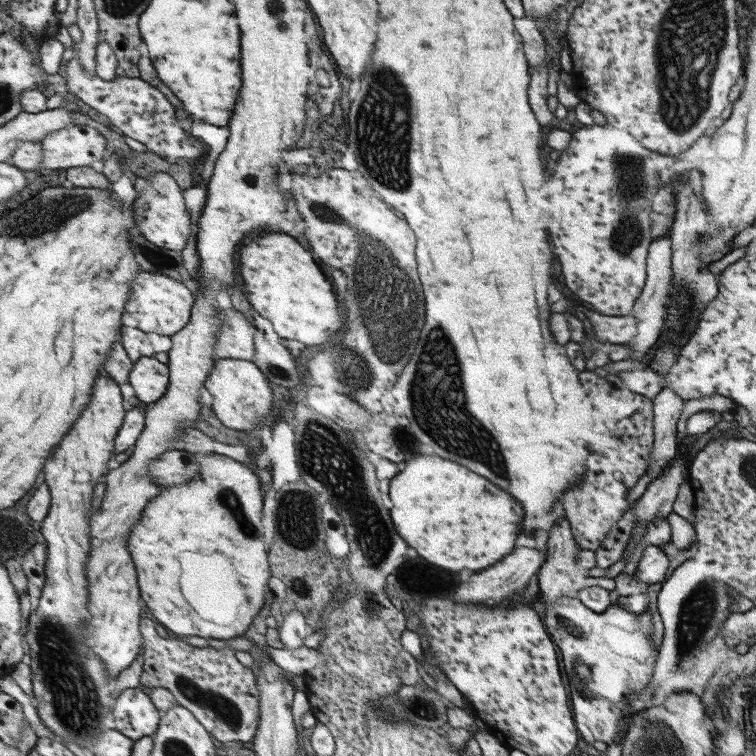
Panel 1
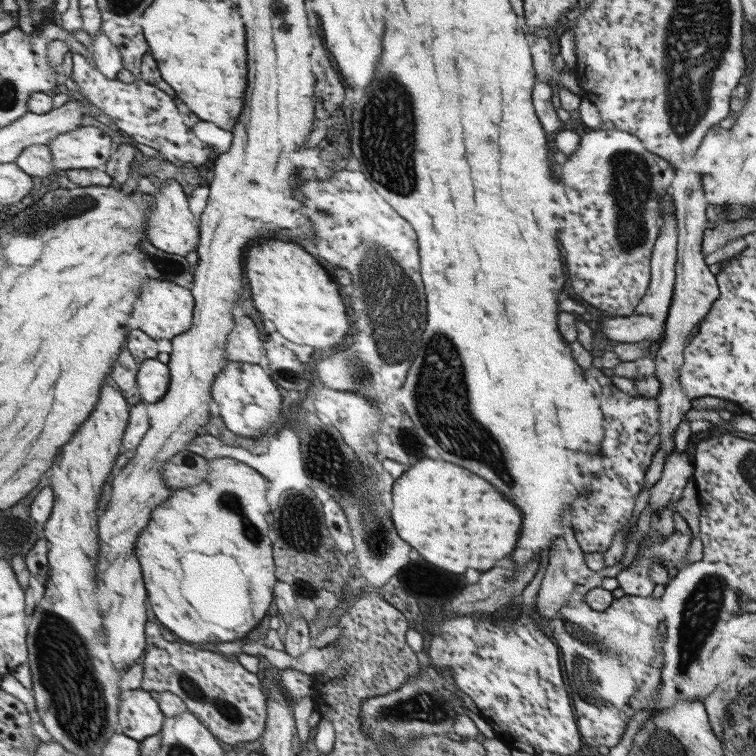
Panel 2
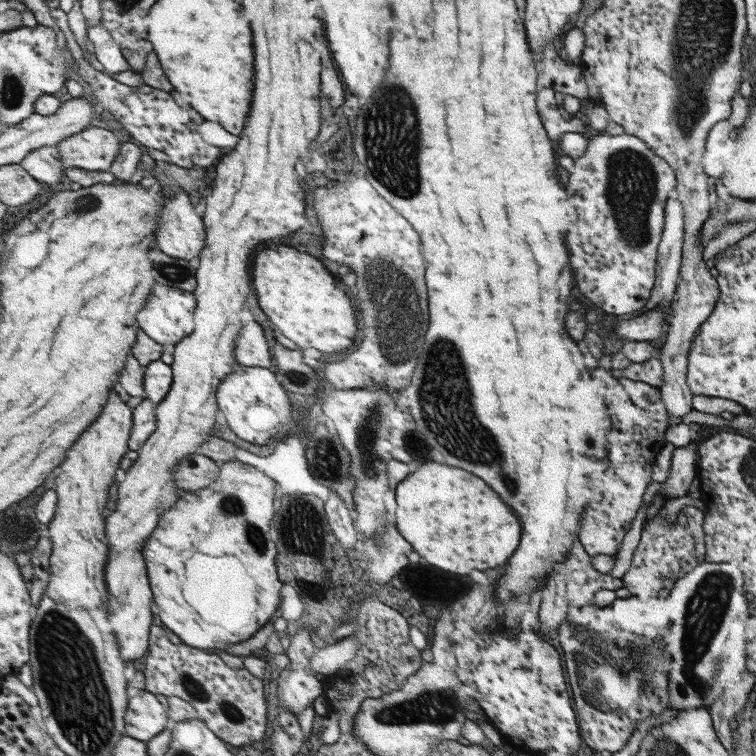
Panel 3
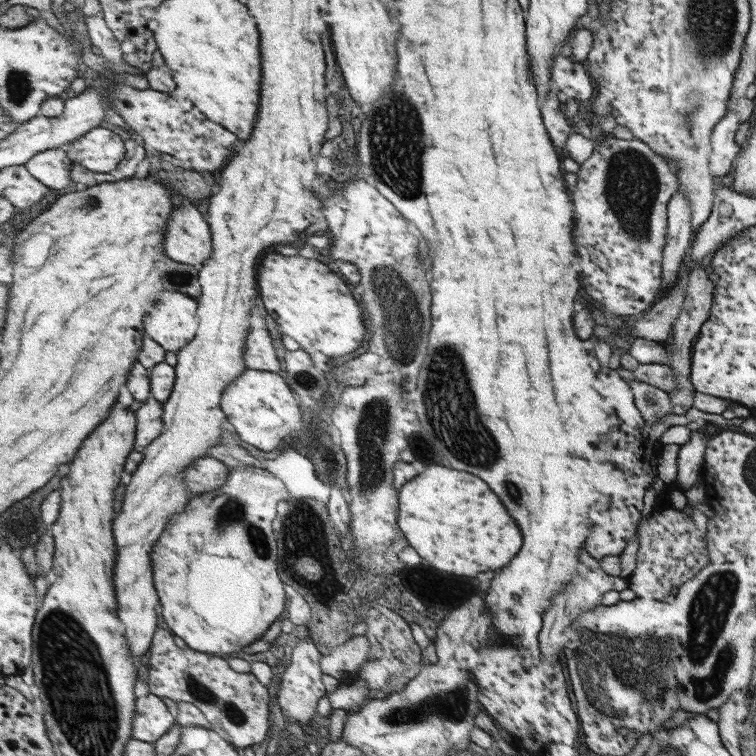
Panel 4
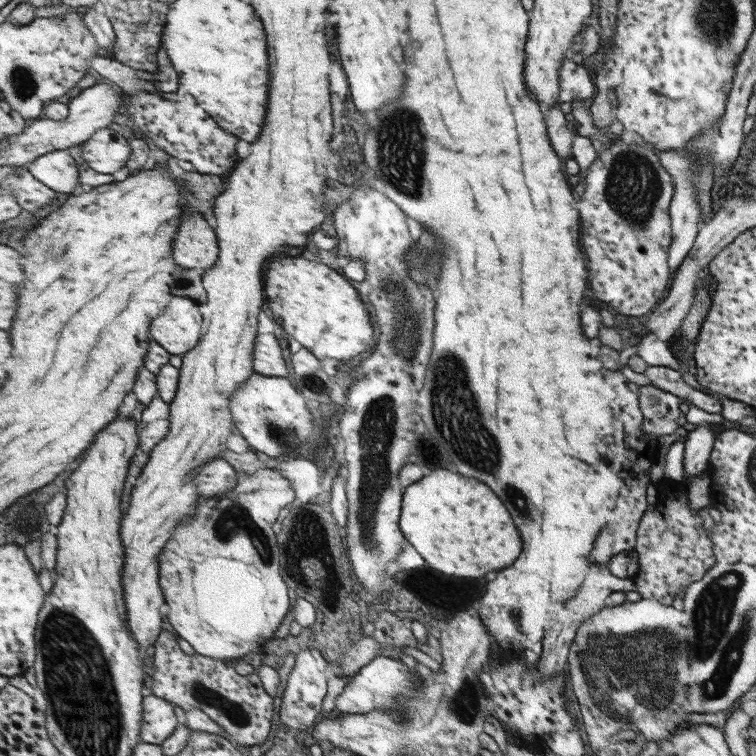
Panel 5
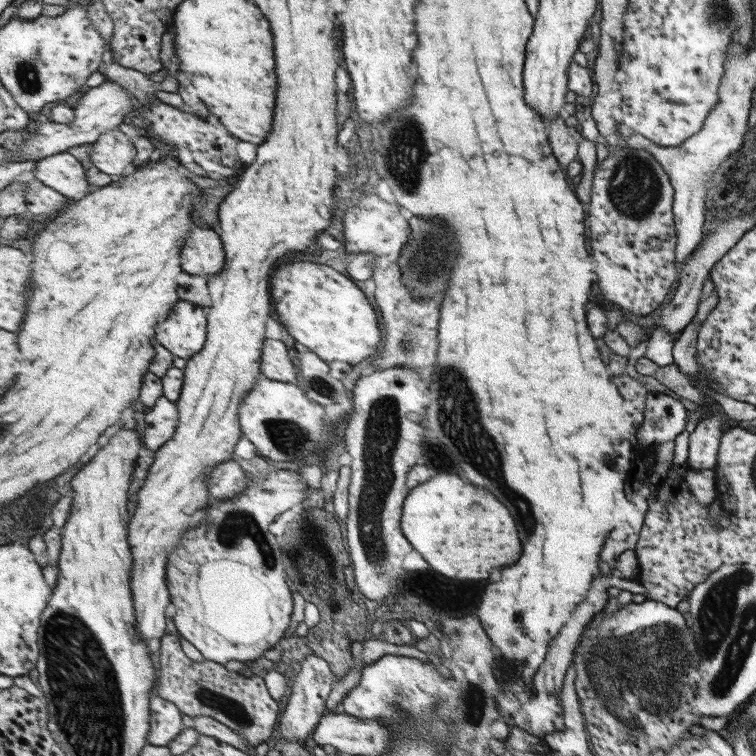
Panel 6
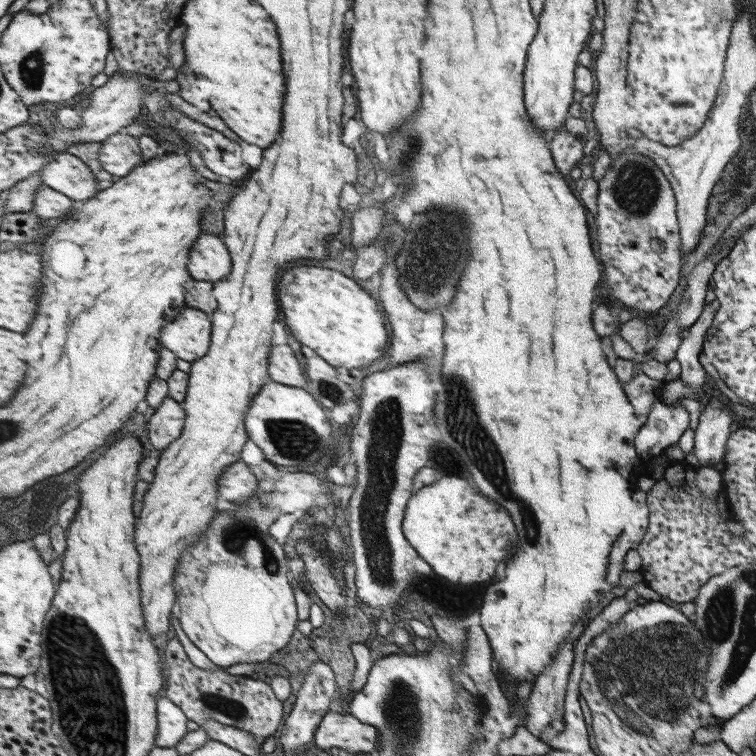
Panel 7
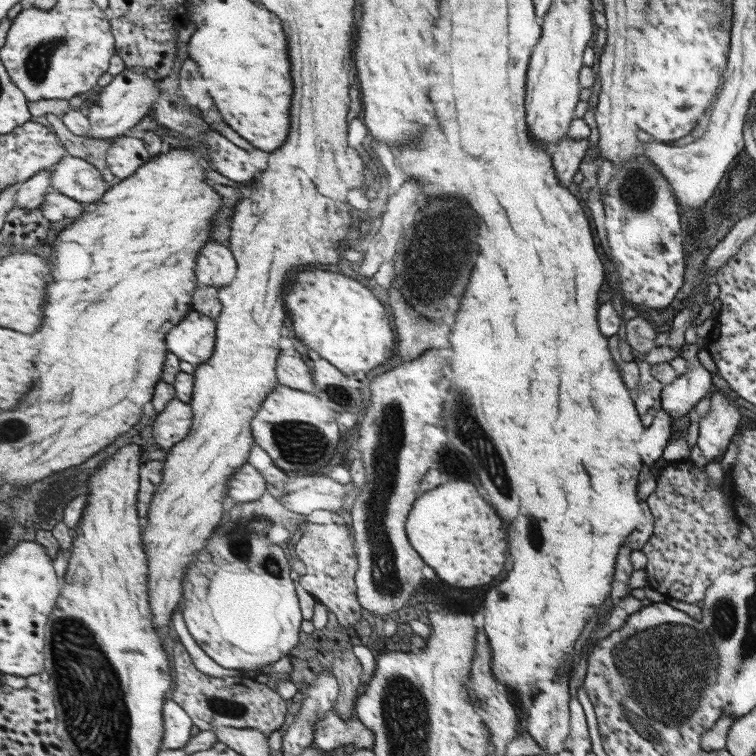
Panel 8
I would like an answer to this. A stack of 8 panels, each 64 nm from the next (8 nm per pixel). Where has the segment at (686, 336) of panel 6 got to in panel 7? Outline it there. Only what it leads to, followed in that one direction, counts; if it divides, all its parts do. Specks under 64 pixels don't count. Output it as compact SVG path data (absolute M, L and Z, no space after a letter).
M717 299L705 305L698 320L690 326L690 335L682 339L681 347L675 354L675 359L681 364L681 375L668 384L666 393L659 395L668 406L680 406L682 398L694 400L704 398L702 386L706 384L706 371L700 364L699 356L703 349L704 336L712 324L718 307Z

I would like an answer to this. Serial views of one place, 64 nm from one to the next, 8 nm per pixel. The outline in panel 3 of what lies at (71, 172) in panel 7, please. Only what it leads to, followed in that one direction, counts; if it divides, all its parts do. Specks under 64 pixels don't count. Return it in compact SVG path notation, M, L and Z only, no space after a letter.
M45 146L43 149L33 150L22 165L39 181L52 186L62 184L64 174L67 174L59 146Z

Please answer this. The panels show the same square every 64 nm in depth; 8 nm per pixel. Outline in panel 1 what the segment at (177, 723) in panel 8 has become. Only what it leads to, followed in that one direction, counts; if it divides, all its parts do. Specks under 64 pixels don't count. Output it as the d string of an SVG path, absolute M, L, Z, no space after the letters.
M141 689L125 690L114 707L116 729L134 741L154 737L163 721L163 711L154 699Z

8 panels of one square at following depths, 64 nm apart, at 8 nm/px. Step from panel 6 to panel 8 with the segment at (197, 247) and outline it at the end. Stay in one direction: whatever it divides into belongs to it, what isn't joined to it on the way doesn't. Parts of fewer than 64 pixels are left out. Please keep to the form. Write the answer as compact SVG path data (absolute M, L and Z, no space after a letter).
M210 242L200 254L198 274L202 285L222 288L234 284L239 278L239 262L234 250L220 242Z

